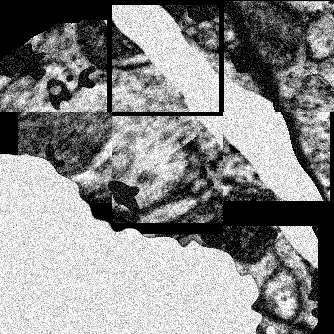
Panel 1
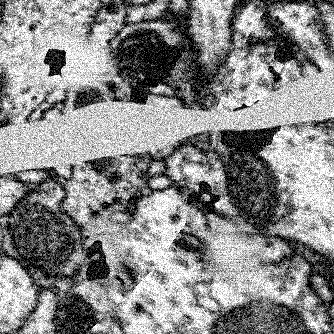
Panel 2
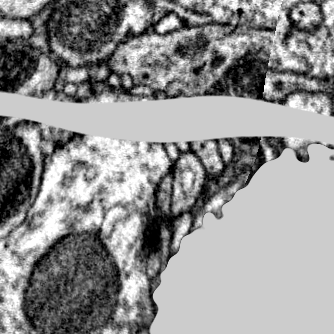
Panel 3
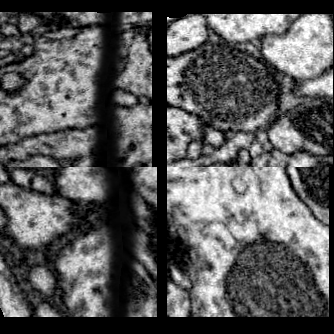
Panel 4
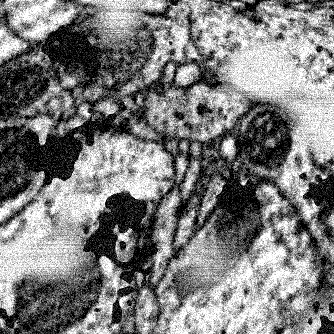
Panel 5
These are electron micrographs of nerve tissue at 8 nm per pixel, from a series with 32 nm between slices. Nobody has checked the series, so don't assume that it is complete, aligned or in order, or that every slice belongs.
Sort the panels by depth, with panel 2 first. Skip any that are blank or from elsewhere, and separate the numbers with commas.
2, 3, 4, 1, 5

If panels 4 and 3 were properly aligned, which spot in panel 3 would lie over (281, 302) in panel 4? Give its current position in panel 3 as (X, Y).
(68, 293)

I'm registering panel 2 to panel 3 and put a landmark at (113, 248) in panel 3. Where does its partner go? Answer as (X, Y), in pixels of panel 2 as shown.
(233, 303)

